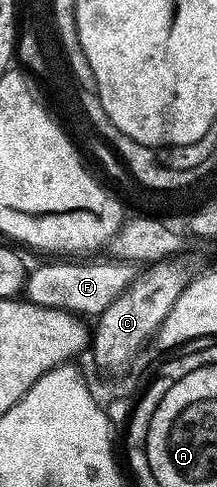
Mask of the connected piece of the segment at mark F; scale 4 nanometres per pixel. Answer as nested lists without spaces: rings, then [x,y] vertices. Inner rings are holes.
[[[45,260],[42,266],[28,271],[24,297],[43,308],[66,310],[78,316],[98,316],[116,297],[132,284],[135,270],[128,261],[108,260]]]

